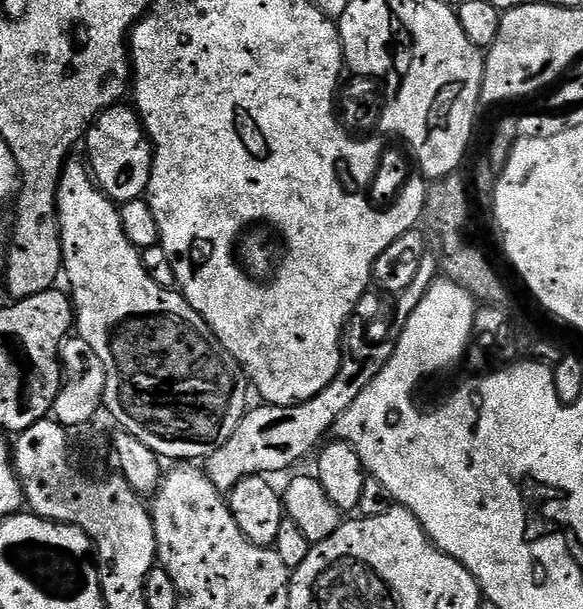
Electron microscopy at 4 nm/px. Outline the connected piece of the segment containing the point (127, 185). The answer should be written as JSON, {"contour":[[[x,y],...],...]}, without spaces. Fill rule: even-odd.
{"contour":[[[119,103],[107,109],[86,132],[84,146],[89,168],[101,189],[115,203],[141,201],[147,196],[150,177],[154,173],[154,147],[142,126],[137,108],[125,109]]]}

